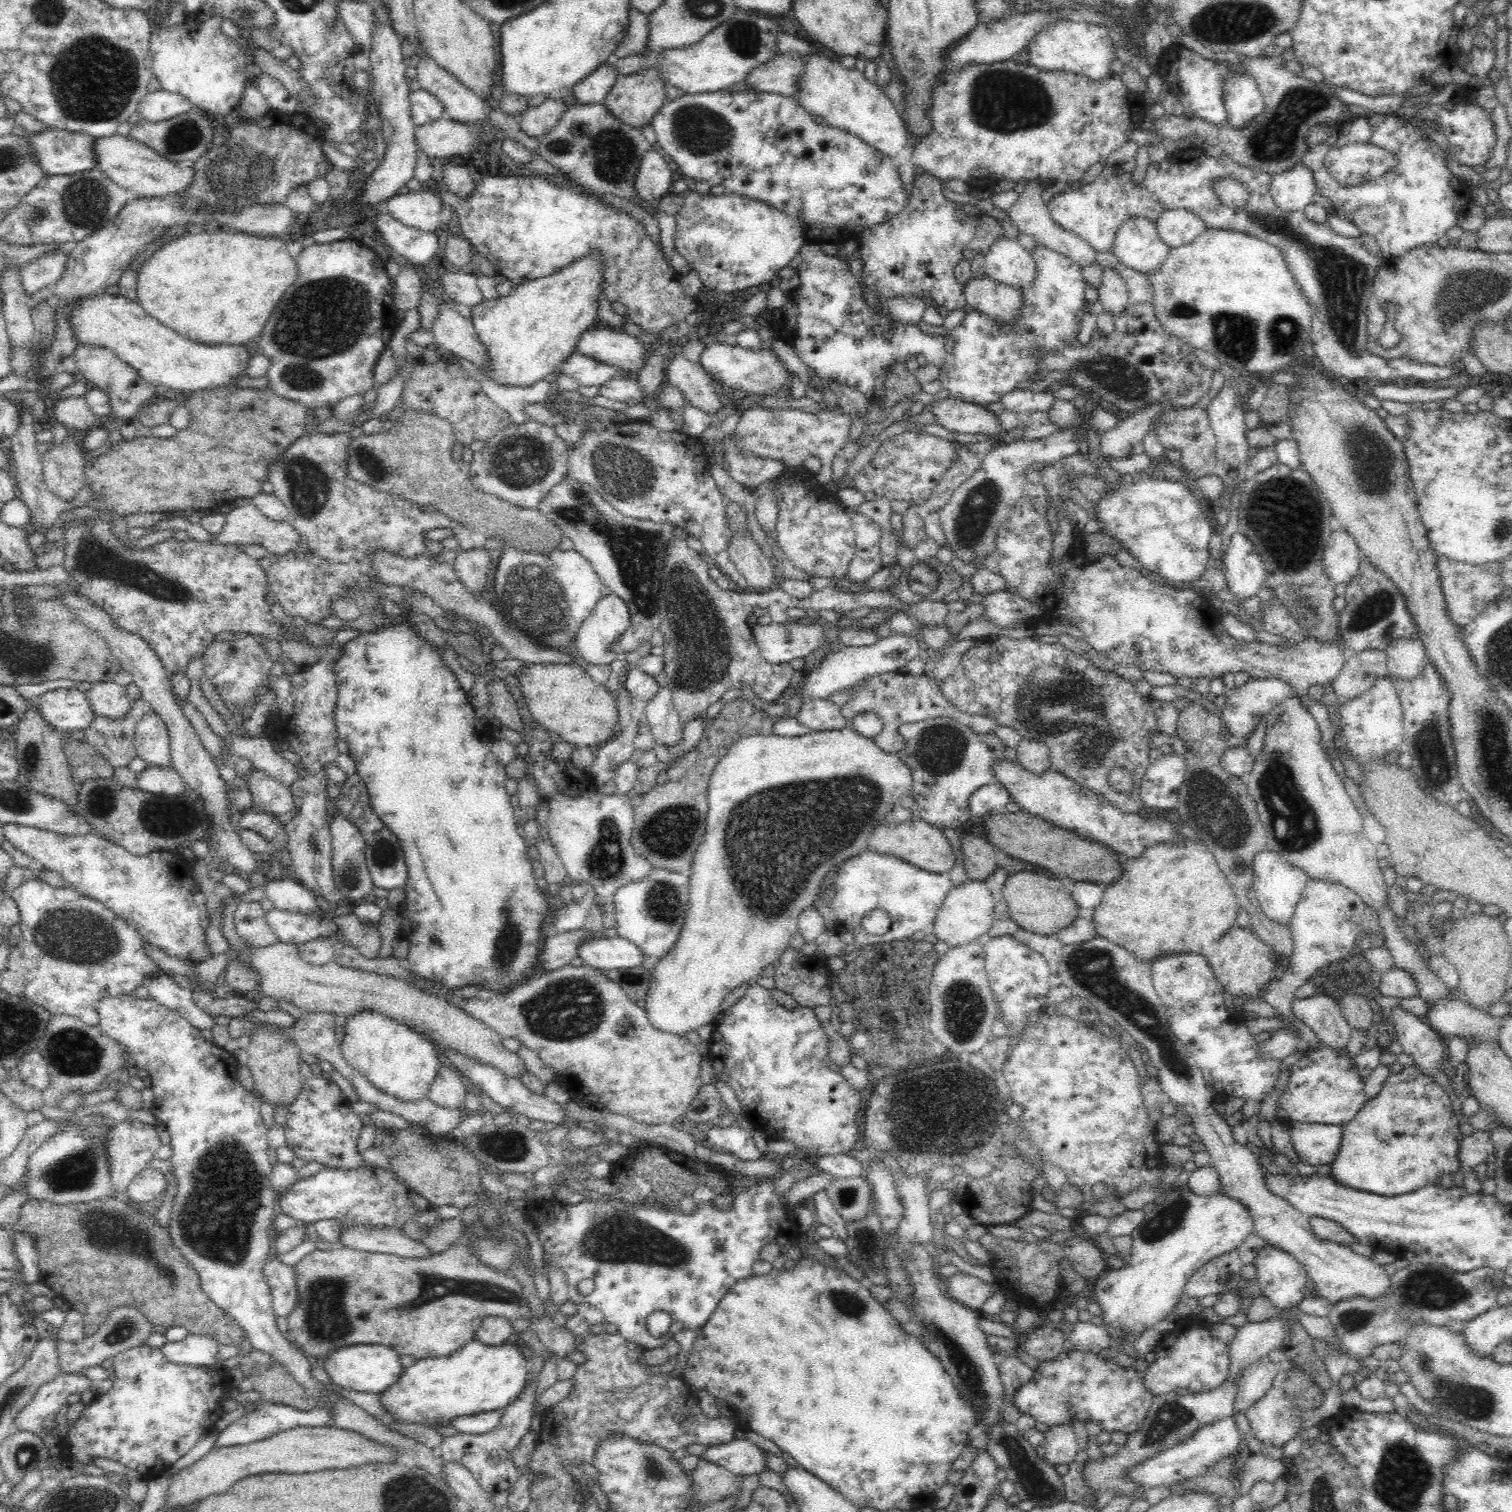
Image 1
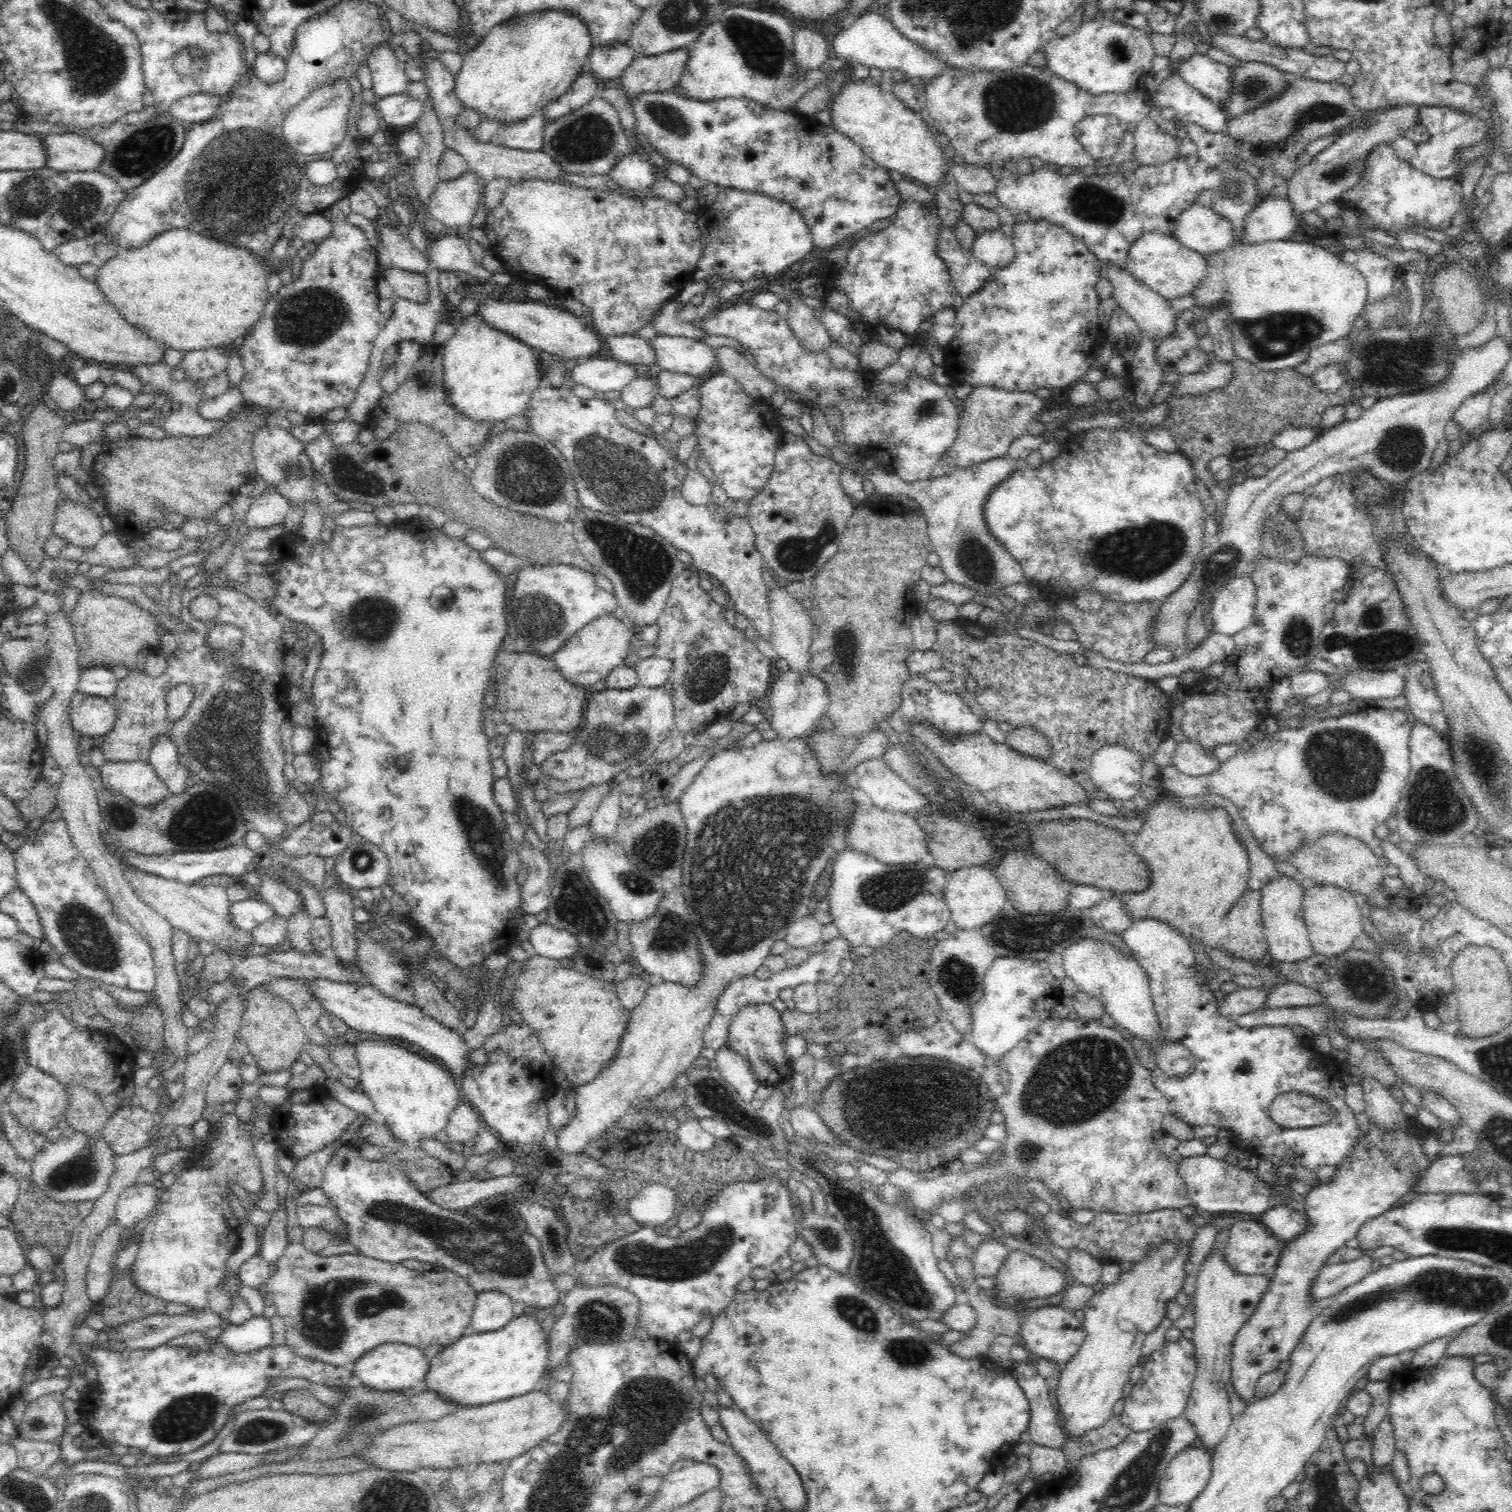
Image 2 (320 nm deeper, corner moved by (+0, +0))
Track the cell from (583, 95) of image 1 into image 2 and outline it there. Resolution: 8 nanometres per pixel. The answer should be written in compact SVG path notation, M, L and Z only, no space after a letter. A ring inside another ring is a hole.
M624 42L595 45L590 54L591 70L597 80L612 80L620 77L635 57L634 50Z

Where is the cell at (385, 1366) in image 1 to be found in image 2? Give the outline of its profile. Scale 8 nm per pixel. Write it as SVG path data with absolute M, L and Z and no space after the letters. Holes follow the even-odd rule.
M388 1342L375 1349L370 1350L360 1357L355 1363L353 1373L356 1378L360 1378L364 1386L369 1386L374 1390L405 1390L421 1387L422 1382L425 1380L426 1373L430 1366L430 1358L422 1352L422 1348L398 1342Z

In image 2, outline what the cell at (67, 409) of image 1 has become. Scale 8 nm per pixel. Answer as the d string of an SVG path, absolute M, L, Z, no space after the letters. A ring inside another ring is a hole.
M52 375L46 387L50 403L61 413L77 409L84 400L84 393L82 387L66 376Z

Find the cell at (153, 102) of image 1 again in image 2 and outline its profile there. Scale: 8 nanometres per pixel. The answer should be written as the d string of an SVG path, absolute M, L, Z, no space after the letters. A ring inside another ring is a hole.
M207 93L184 96L172 104L168 115L180 123L206 122L213 118L224 101L222 97Z

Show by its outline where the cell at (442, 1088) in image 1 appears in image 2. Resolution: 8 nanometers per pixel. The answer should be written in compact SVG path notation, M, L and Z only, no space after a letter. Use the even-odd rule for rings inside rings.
M461 1101L453 1111L444 1138L458 1149L465 1145L472 1147L483 1125L480 1115L466 1101Z

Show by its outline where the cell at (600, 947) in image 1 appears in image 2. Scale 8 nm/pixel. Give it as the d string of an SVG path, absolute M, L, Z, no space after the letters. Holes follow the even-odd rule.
M546 922L538 923L530 930L527 942L536 955L558 960L571 958L582 945L568 930L554 928Z

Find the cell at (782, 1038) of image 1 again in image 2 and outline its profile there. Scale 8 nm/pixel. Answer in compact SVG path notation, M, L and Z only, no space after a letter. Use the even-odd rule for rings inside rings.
M751 1004L743 1006L729 1024L727 1046L748 1061L752 1073L756 1074L761 1085L773 1087L785 1079L788 1080L793 1073L782 1047L786 1036L788 1033L782 1025L778 1010L771 1004Z

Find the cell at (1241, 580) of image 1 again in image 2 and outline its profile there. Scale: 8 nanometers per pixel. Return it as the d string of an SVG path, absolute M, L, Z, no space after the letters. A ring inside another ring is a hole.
M1250 574L1232 578L1216 592L1207 609L1208 627L1214 634L1233 637L1252 624L1256 602L1256 588Z

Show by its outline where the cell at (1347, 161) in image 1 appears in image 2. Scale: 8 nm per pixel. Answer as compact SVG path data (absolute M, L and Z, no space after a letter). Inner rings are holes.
M1420 107L1419 123L1429 133L1429 140L1422 143L1414 143L1403 136L1398 136L1390 145L1396 151L1396 155L1414 167L1414 169L1426 174L1434 179L1444 179L1454 177L1463 170L1455 162L1455 155L1458 148L1467 148L1481 142L1489 129L1486 122L1482 121L1476 114L1470 116L1462 112L1456 112L1446 107Z

